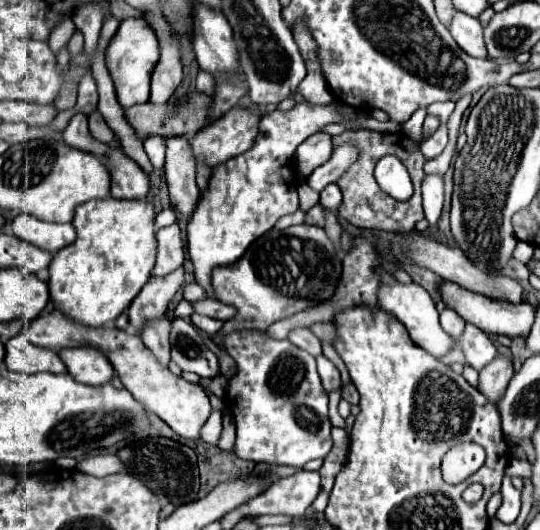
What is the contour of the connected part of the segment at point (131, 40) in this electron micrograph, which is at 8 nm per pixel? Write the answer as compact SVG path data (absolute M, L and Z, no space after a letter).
M127 18L119 24L117 34L105 52L105 64L115 84L117 100L123 108L143 104L149 100L149 78L159 58L159 42L153 28L143 18Z

